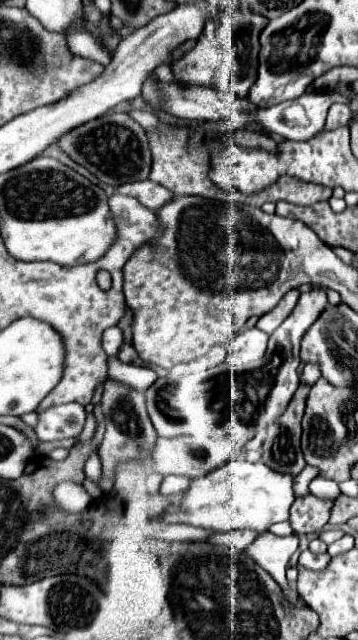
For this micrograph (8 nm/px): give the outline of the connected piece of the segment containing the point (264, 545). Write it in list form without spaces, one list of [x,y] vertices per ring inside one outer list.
[[[263,533],[249,549],[249,557],[253,557],[253,561],[257,561],[279,585],[283,585],[283,597],[285,601],[289,601],[289,605],[299,607],[299,595],[293,591],[293,587],[289,585],[285,571],[287,571],[287,563],[291,559],[291,555],[297,551],[299,547],[299,539],[297,535],[287,535],[287,537],[277,537],[273,533]]]

